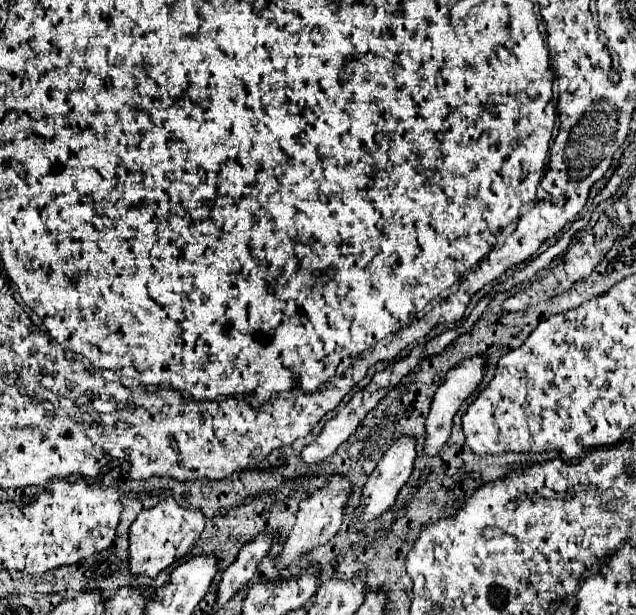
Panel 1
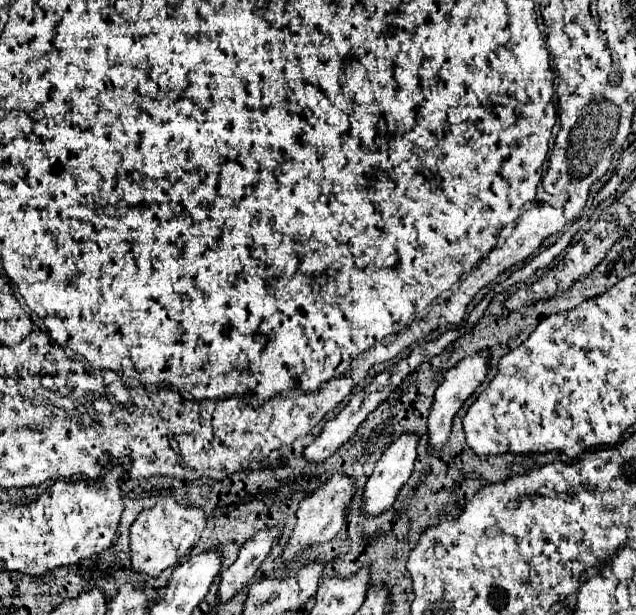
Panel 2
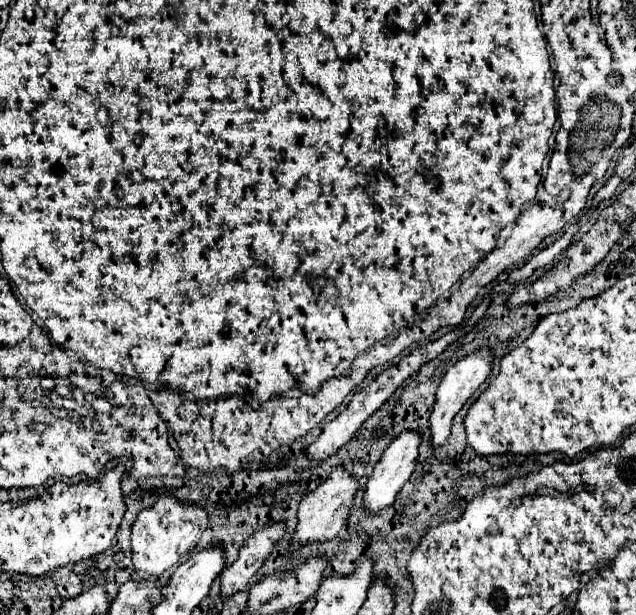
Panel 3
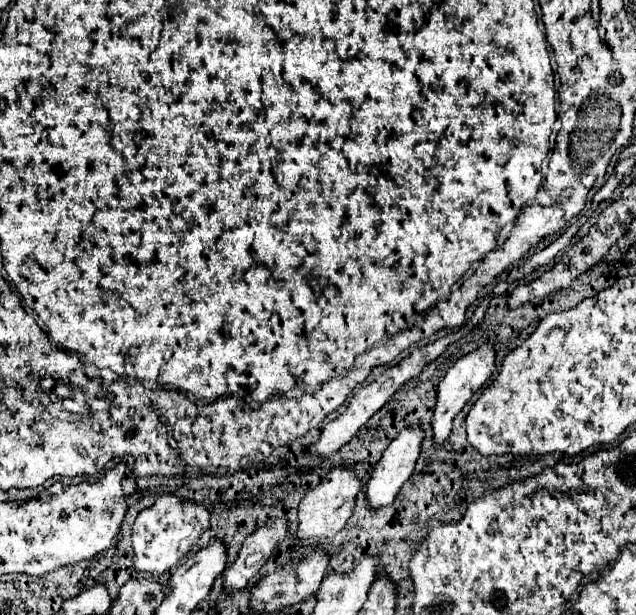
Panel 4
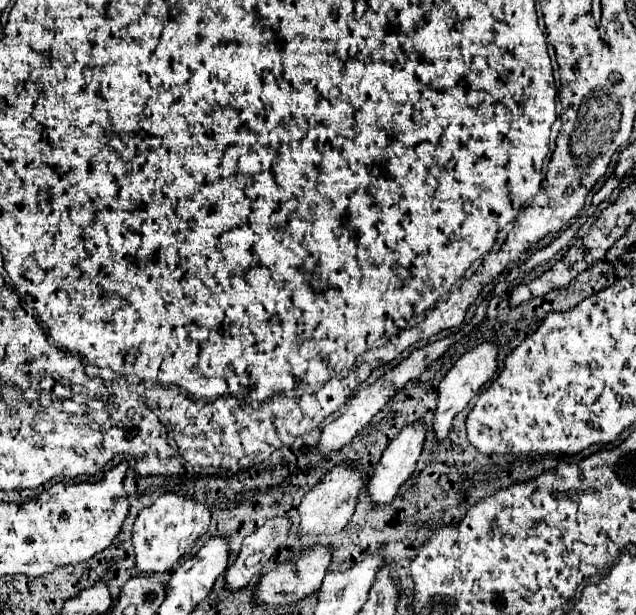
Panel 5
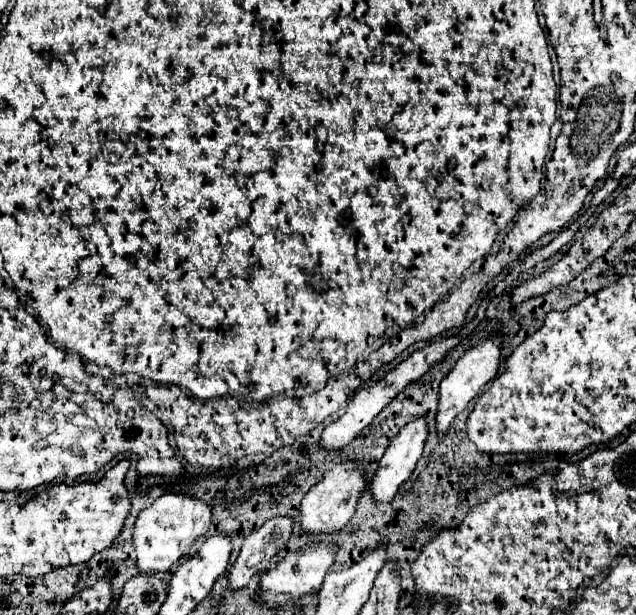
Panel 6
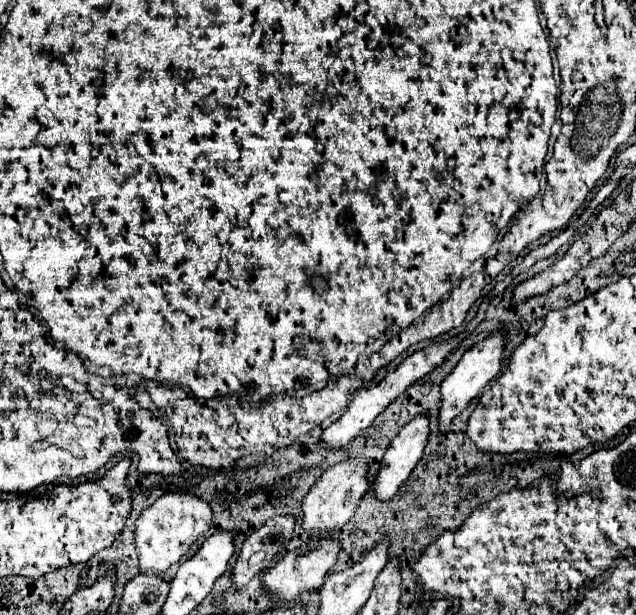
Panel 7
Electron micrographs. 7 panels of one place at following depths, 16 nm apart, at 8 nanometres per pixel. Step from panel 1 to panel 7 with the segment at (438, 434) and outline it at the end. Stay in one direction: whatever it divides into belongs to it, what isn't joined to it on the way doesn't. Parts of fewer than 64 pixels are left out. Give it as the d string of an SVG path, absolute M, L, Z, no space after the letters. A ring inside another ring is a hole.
M494 332L490 334L486 340L482 340L480 344L472 346L456 364L456 368L442 380L440 384L440 412L438 412L438 430L444 434L450 426L450 422L454 420L454 416L458 416L472 398L476 398L482 388L494 380L500 372L500 362L502 362L502 350L504 350L504 342L506 342L506 332Z

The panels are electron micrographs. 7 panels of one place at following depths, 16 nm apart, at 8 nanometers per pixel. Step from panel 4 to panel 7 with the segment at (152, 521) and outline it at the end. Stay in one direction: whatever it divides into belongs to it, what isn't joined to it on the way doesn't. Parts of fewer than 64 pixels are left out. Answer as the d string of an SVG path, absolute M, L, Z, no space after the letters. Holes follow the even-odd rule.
M168 492L160 496L136 520L134 544L138 552L140 572L166 572L172 564L180 562L190 552L192 544L210 530L210 522L212 510L208 502L182 492Z

